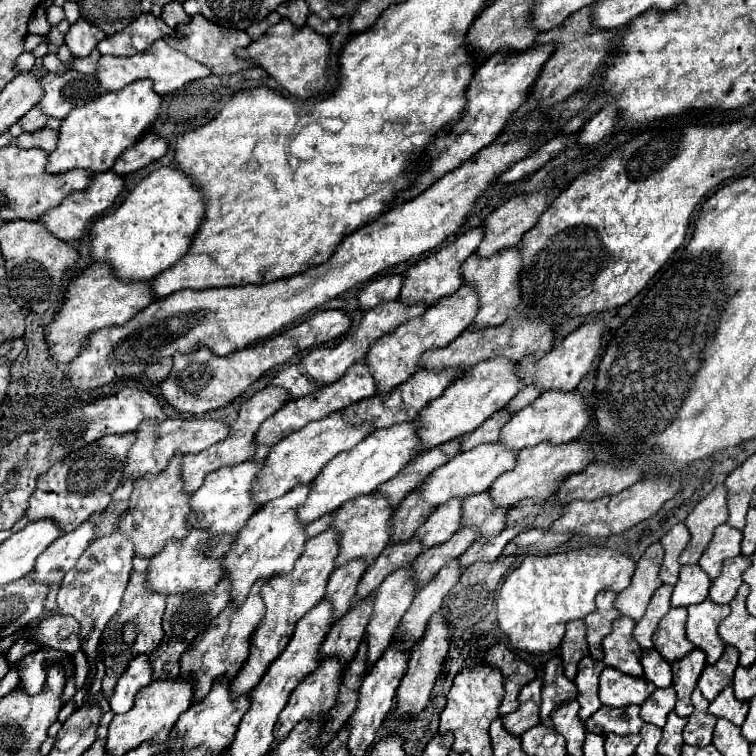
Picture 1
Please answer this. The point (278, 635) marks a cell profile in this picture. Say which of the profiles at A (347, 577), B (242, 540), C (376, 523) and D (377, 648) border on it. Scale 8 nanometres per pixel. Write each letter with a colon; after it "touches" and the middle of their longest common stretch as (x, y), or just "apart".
A: touches (327, 582)
B: touches (294, 562)
C: touches (337, 544)
D: apart

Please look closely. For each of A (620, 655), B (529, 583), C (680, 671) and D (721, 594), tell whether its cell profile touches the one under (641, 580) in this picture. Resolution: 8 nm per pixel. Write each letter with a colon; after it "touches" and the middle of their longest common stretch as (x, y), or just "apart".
A: touches (630, 617)
B: touches (630, 580)
C: apart
D: apart

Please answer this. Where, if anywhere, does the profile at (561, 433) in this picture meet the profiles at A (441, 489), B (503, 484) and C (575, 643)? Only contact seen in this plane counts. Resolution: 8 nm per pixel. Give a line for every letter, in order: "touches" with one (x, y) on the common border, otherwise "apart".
A: touches (507, 449)
B: touches (548, 442)
C: apart

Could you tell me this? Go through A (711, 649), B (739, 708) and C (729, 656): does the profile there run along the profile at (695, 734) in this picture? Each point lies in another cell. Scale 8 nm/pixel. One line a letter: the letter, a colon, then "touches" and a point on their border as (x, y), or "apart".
A: apart
B: touches (710, 713)
C: touches (702, 694)

